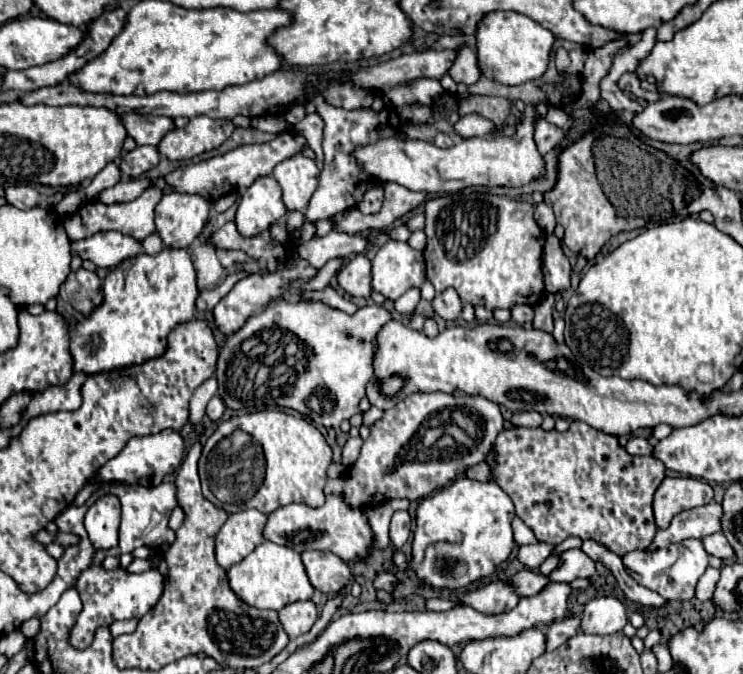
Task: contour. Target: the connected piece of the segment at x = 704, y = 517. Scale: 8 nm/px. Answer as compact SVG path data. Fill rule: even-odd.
M715 501L683 511L671 519L671 525L667 529L657 529L651 547L647 547L645 551L651 553L655 549L669 547L671 543L679 543L683 539L703 539L707 535L713 535L721 531L721 515L723 507Z

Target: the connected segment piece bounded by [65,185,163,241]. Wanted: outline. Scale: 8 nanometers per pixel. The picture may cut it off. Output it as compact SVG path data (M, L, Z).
M149 187L145 189L137 199L127 201L127 203L113 203L113 205L105 205L101 201L89 201L85 205L79 207L79 211L71 217L65 219L65 231L69 235L69 239L83 239L89 237L93 233L99 231L121 231L125 235L131 235L137 241L143 241L147 235L155 233L155 205L159 203L159 199L163 197L163 191L159 187Z

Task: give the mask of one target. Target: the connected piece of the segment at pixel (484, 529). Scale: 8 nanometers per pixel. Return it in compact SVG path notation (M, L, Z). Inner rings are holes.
M467 477L457 479L451 485L435 491L433 495L425 497L419 503L417 515L415 515L417 527L413 533L413 549L411 549L409 569L413 571L413 575L419 583L425 581L427 585L431 585L435 589L459 589L481 577L491 575L495 571L495 567L509 557L509 553L515 545L513 527L511 527L513 517L515 517L513 501L499 485L479 483L479 481L467 479Z

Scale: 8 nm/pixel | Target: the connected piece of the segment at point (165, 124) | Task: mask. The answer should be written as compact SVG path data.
M127 113L121 119L127 129L127 135L131 135L137 145L157 145L167 131L175 129L175 123L169 117Z

